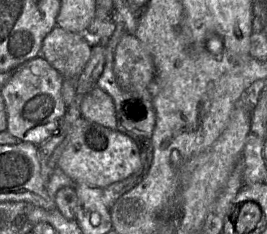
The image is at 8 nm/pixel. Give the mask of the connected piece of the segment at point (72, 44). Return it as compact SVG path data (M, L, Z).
M55 26L44 38L40 55L64 78L77 78L91 56L89 36Z

